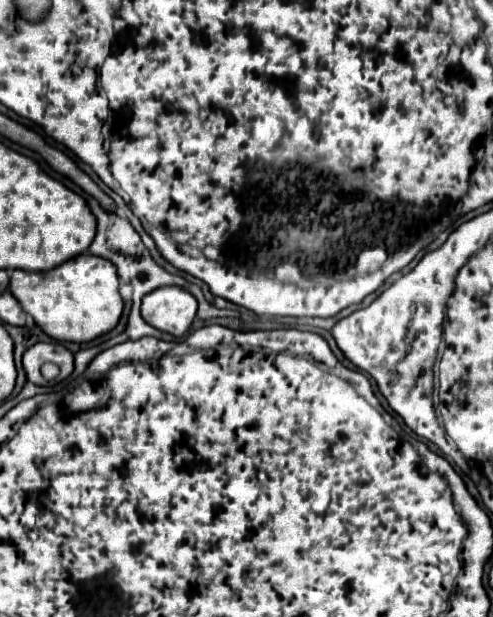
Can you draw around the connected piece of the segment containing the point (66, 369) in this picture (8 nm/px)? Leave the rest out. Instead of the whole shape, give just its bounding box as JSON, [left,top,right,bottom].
[23,342,73,386]

